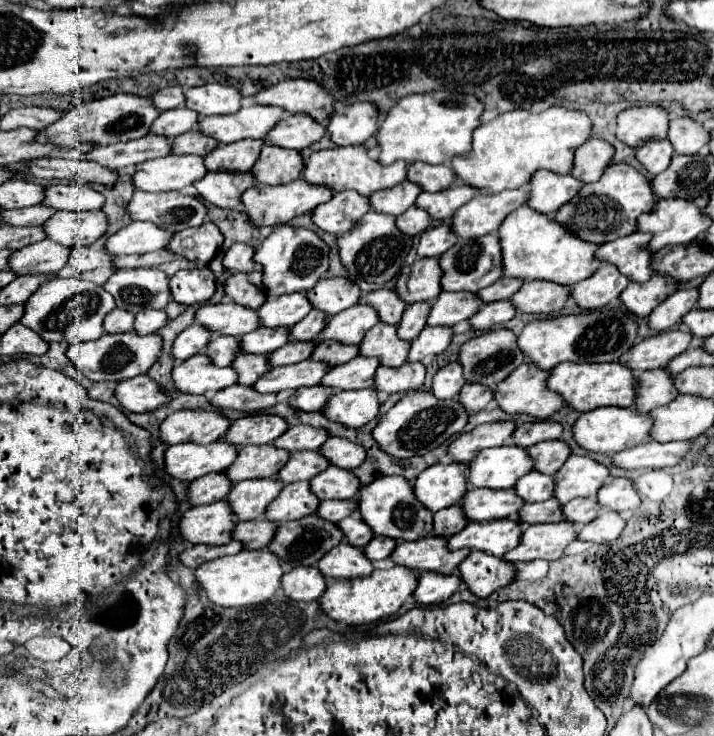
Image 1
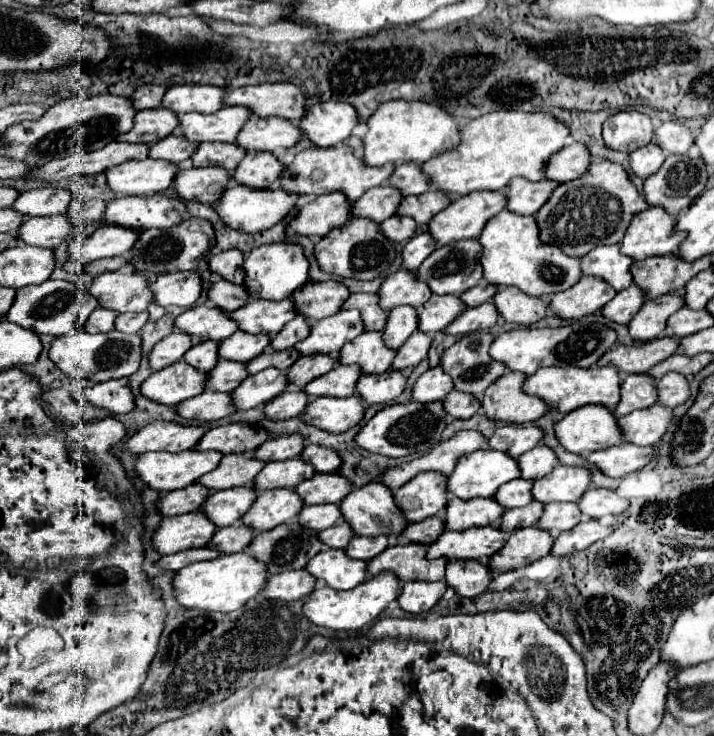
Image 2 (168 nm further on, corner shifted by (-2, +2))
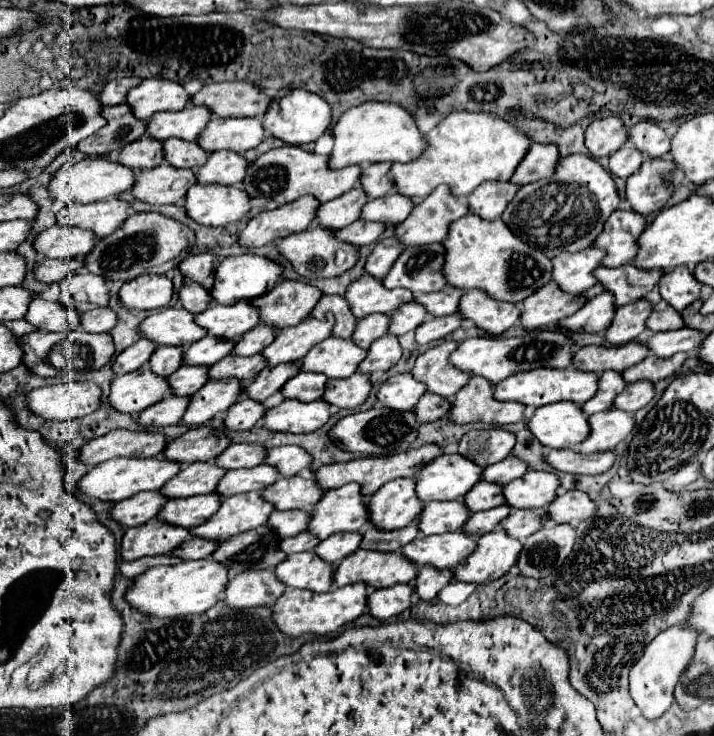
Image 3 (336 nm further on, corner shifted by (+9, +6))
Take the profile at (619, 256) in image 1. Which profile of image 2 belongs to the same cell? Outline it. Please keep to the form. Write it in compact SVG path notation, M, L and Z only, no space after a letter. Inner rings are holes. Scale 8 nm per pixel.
M619 244L611 246L597 246L589 254L581 258L583 274L587 276L599 276L607 280L617 292L629 288L631 282L631 264L633 258L627 258L621 254Z

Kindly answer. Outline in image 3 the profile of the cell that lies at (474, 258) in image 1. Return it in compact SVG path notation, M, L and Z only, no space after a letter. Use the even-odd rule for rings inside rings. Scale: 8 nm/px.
M428 244L428 246L408 246L400 258L392 264L388 276L384 276L384 288L408 288L414 294L420 292L436 292L446 286L442 278L444 264L444 246Z

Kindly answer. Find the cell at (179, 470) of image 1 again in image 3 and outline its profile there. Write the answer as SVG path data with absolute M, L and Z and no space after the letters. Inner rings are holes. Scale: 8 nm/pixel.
M112 458L88 470L88 474L76 482L76 488L90 498L102 502L118 502L144 490L160 490L160 486L164 486L164 482L178 474L178 470L180 464L164 458Z

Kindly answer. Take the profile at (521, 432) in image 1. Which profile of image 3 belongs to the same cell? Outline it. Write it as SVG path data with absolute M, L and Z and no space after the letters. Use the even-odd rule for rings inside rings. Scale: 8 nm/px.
M484 428L464 434L464 438L458 442L458 452L484 468L504 460L512 452L514 444L514 434L502 428Z

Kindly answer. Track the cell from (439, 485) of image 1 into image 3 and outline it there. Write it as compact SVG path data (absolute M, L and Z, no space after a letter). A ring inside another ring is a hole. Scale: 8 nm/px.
M396 478L384 484L370 496L366 506L370 524L388 532L408 526L422 512L422 502L414 492L412 478Z

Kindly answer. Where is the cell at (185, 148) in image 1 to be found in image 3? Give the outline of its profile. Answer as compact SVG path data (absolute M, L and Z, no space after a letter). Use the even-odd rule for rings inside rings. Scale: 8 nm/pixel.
M142 136L136 142L124 146L116 162L124 164L124 166L130 166L132 170L156 168L164 162L162 144L154 138L150 138L150 136Z

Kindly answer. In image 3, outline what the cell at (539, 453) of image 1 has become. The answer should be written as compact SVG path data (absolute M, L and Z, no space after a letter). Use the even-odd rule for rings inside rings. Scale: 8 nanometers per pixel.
M508 456L504 460L500 460L498 464L492 464L488 468L484 468L484 474L482 474L482 480L486 482L494 482L494 484L508 484L520 476L526 474L526 464L522 460L518 460L516 456Z

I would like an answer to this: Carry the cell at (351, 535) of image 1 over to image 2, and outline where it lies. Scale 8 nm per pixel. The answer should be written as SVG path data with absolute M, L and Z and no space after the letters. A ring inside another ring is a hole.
M339 522L339 524L323 530L319 534L319 540L329 548L345 548L353 536L355 536L355 532L351 530L351 526L347 526L347 522Z

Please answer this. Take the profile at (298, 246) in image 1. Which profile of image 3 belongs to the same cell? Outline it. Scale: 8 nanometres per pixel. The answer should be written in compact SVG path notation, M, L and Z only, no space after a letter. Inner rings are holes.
M256 254L228 256L216 268L214 286L210 290L210 296L214 298L216 304L222 304L222 306L230 306L232 302L238 302L238 300L252 300L252 298L258 298L270 292L280 282L280 274L282 274L282 266L268 258L262 258Z

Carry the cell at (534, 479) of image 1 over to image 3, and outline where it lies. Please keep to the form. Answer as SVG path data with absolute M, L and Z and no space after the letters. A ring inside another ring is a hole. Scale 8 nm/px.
M478 482L468 496L462 498L464 504L468 506L468 512L482 512L494 506L504 504L504 496L502 496L502 486L496 486L492 482Z

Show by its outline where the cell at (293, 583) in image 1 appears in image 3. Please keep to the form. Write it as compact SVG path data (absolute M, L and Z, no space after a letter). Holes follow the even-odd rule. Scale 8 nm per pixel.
M246 570L228 582L228 588L224 590L224 604L240 610L270 606L280 598L284 588L286 586L272 570Z

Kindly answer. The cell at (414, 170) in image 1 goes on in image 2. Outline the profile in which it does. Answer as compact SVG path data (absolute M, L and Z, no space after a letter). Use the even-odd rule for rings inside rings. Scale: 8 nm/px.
M413 162L397 164L389 184L399 188L405 196L407 194L423 194L431 188L431 182L427 182L427 178L423 178L423 170L419 170L419 164L413 164Z

